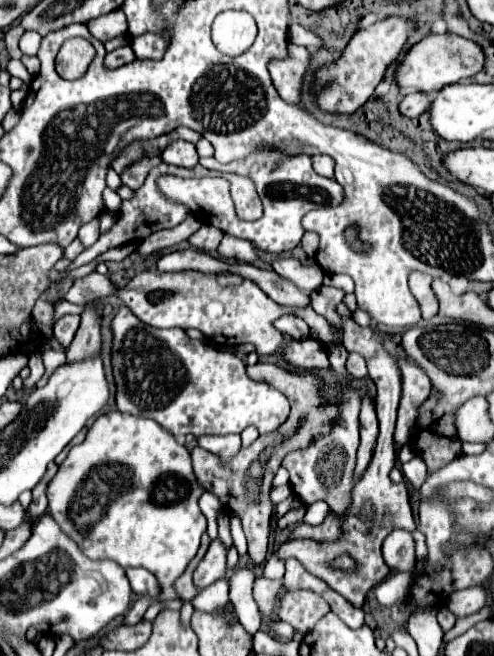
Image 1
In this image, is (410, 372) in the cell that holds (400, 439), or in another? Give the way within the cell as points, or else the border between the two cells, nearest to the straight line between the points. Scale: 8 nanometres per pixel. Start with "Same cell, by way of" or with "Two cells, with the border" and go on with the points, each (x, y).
Same cell, by way of (407, 406)

